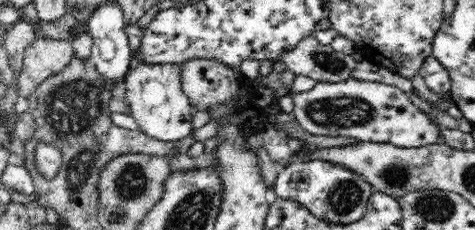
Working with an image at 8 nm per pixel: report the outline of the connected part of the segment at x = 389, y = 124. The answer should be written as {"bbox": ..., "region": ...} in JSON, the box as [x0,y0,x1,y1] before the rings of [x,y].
{"bbox":[292,77,444,149],"region":[[[351,77],[344,82],[316,82],[314,88],[295,94],[293,102],[292,113],[299,125],[316,136],[348,136],[362,142],[390,143],[414,149],[444,143],[434,120],[393,85]]]}

